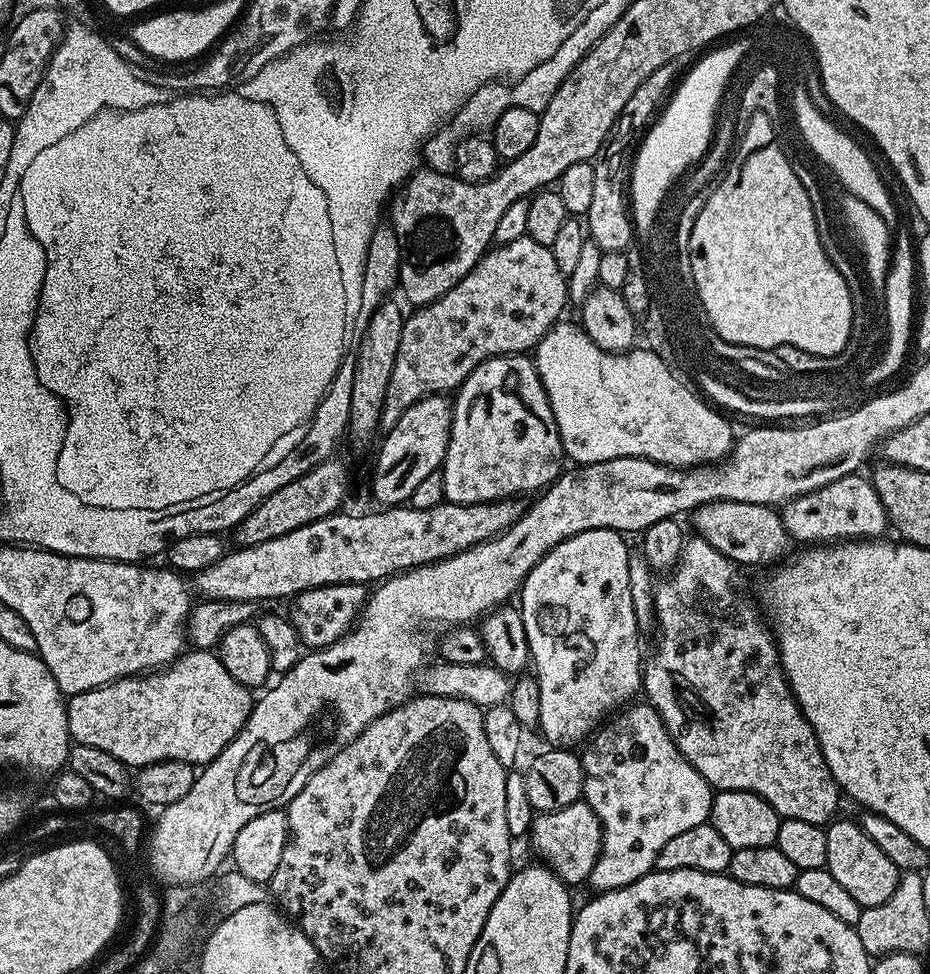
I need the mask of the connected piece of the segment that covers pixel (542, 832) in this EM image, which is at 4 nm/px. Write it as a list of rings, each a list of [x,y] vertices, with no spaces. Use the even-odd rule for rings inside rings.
[[[583,802],[562,806],[562,810],[539,813],[531,824],[531,838],[535,859],[543,862],[563,884],[569,886],[583,885],[587,881],[602,850],[602,826],[598,814]]]

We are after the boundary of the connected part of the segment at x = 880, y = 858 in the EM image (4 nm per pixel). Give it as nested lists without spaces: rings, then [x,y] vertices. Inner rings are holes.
[[[833,819],[826,828],[826,858],[828,859],[826,866],[830,870],[830,874],[834,874],[834,878],[838,878],[841,886],[854,897],[854,902],[860,904],[861,909],[882,906],[882,902],[886,902],[886,898],[890,898],[890,894],[894,894],[902,875],[901,869],[896,868],[894,862],[890,862],[890,858],[886,858],[886,854],[882,854],[879,846],[860,829],[859,823],[855,819],[840,819]]]

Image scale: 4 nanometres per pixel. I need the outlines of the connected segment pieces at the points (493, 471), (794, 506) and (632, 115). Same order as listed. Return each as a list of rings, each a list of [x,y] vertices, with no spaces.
[[[527,355],[490,358],[479,364],[455,389],[450,442],[442,465],[447,503],[480,504],[483,500],[516,498],[524,494],[520,492],[539,493],[560,475],[560,463],[565,463],[565,460],[562,438],[554,422],[554,410],[550,410],[536,365]]]
[[[864,474],[843,476],[818,490],[810,490],[810,494],[802,494],[798,498],[787,500],[779,509],[779,513],[782,526],[786,526],[789,537],[793,541],[801,540],[801,545],[804,546],[828,546],[833,542],[880,538],[887,533],[884,531],[889,531],[890,528],[886,510],[874,490],[871,479]]]
[[[688,56],[670,58],[666,66],[658,66],[634,94],[630,102],[622,106],[622,114],[610,126],[607,138],[602,142],[598,154],[591,161],[594,170],[594,195],[590,197],[590,210],[586,217],[587,235],[600,247],[601,252],[623,252],[633,243],[633,217],[630,215],[629,180],[632,177],[632,166],[641,141],[645,137],[650,121],[657,115],[658,109],[669,99],[674,85],[681,79],[682,73],[689,67]]]

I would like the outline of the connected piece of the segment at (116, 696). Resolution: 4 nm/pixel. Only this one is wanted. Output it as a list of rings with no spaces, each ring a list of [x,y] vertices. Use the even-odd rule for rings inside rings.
[[[188,650],[177,656],[171,664],[159,670],[153,670],[139,676],[123,676],[121,680],[113,680],[110,684],[103,684],[85,692],[71,693],[66,700],[68,734],[75,743],[94,746],[98,750],[106,750],[106,754],[120,760],[132,770],[139,770],[148,764],[162,762],[163,760],[177,760],[178,762],[186,762],[195,766],[203,766],[209,764],[214,758],[218,758],[218,754],[222,754],[222,750],[226,750],[228,743],[236,739],[237,734],[242,730],[242,726],[248,721],[248,716],[252,713],[253,703],[253,693],[246,686],[242,686],[242,682],[230,678],[230,674],[222,666],[219,655],[215,651]]]

